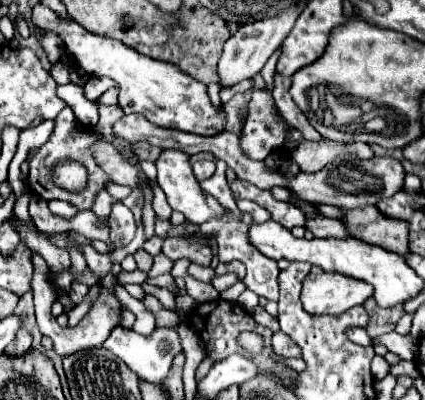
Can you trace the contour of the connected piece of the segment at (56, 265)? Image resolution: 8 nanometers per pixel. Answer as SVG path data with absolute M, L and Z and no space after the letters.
M17 220L17 224L19 224L19 230L23 232L21 236L25 238L27 246L33 248L33 250L37 250L45 258L45 262L49 264L51 272L61 272L61 270L65 270L65 268L71 266L71 260L69 260L69 252L67 250L61 250L61 248L53 246L51 242L47 242L45 238L37 236L35 232L27 230L19 220Z

